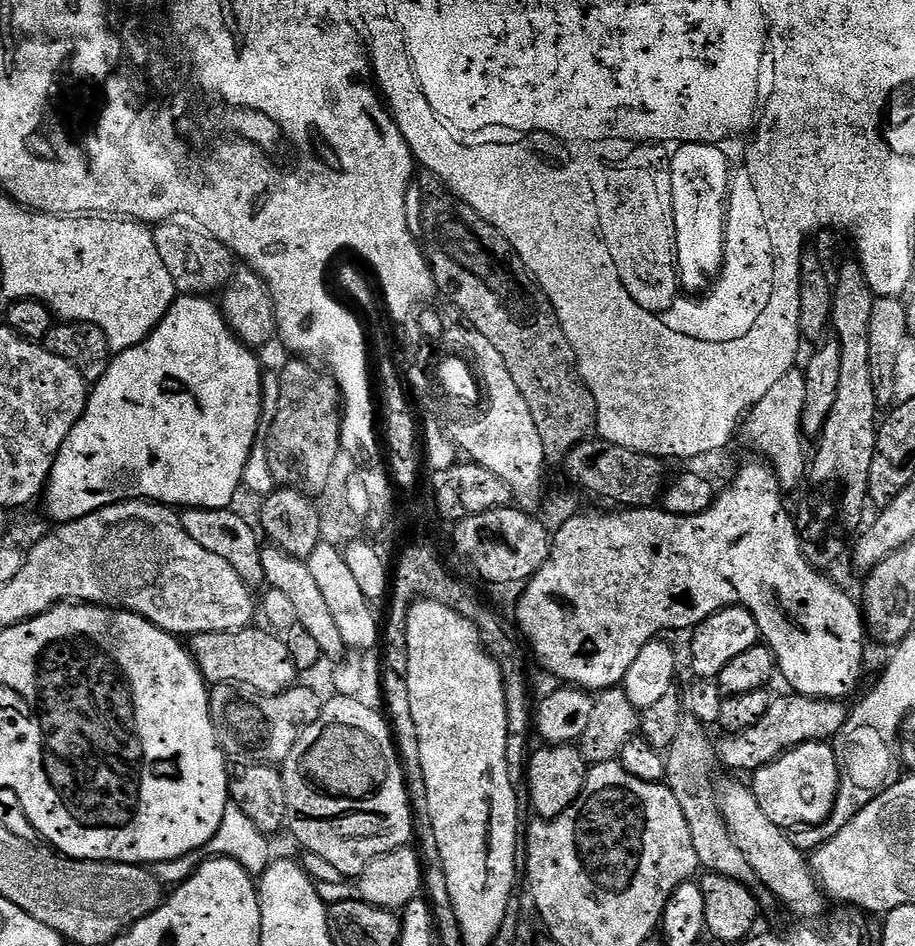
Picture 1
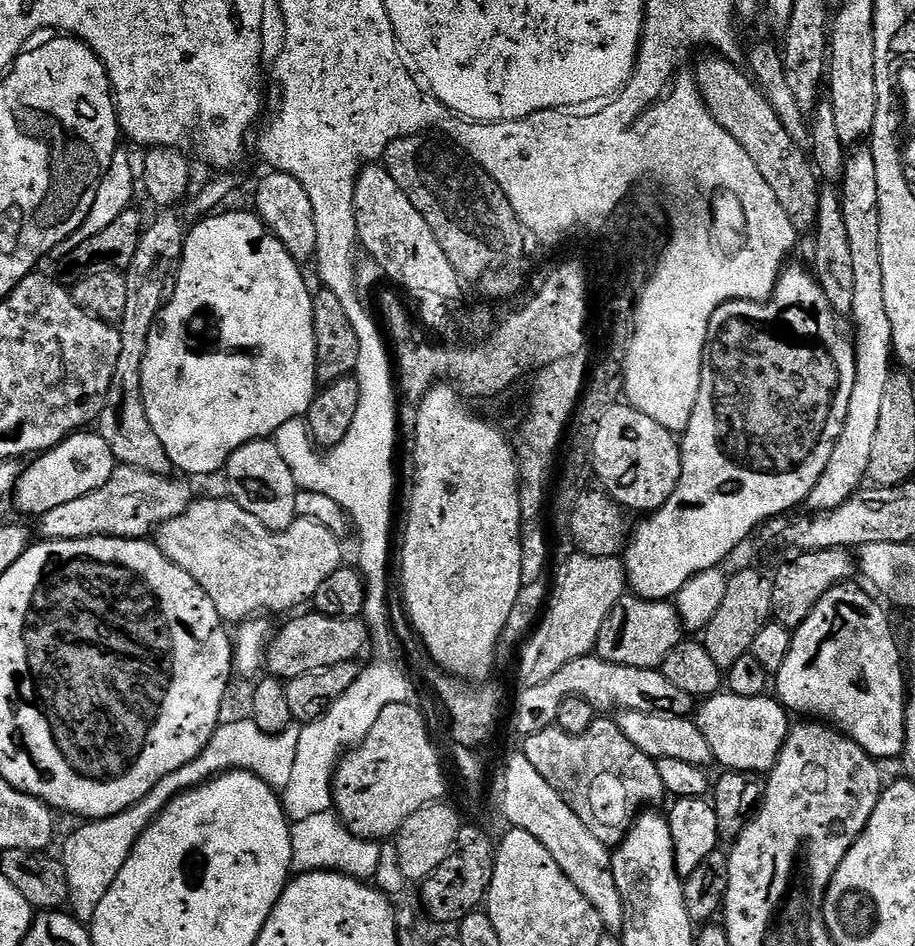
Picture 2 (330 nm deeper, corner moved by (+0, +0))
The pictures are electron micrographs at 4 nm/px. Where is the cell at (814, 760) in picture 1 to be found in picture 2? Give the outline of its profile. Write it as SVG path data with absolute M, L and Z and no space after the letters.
M717 694L705 699L703 704L700 717L698 712L694 721L709 744L713 761L720 763L721 769L730 772L770 773L778 762L790 731L789 713L779 699L768 694L758 697Z

